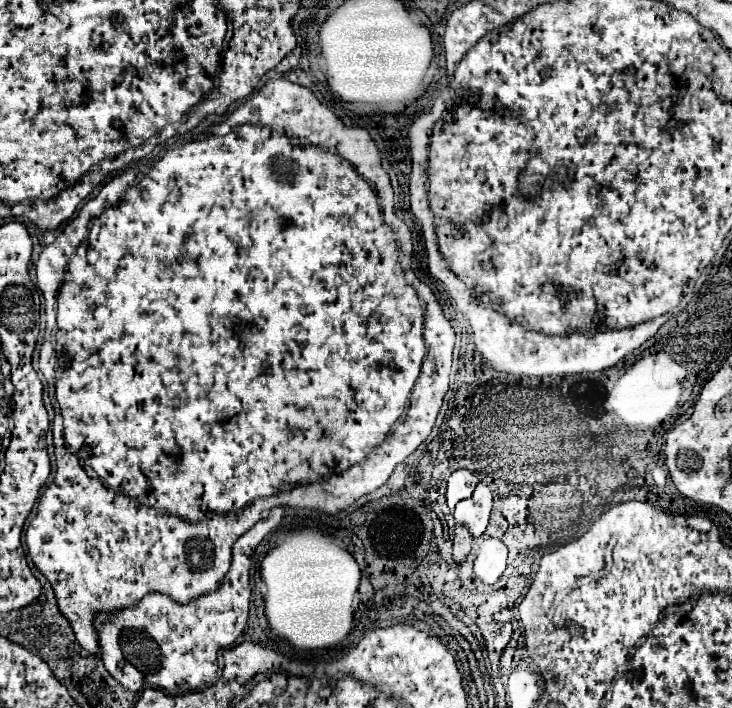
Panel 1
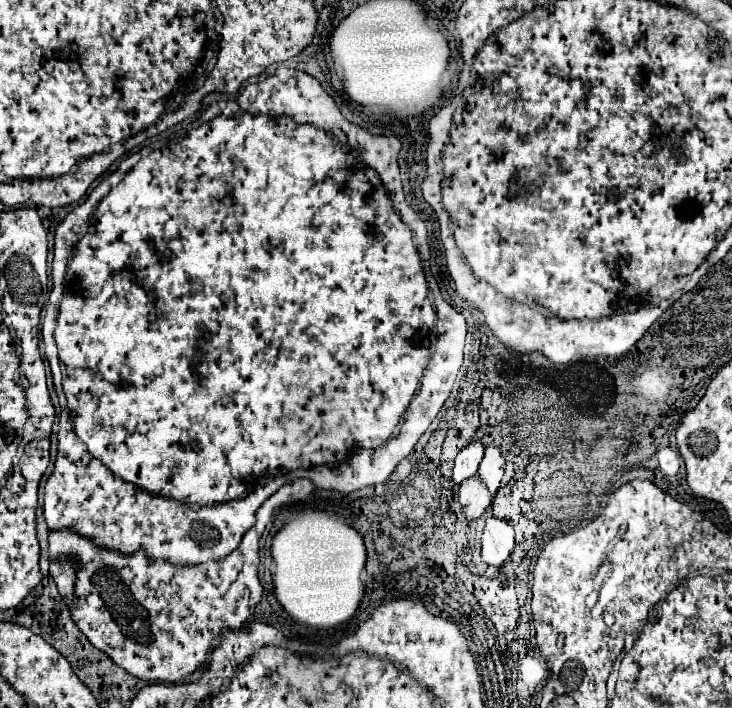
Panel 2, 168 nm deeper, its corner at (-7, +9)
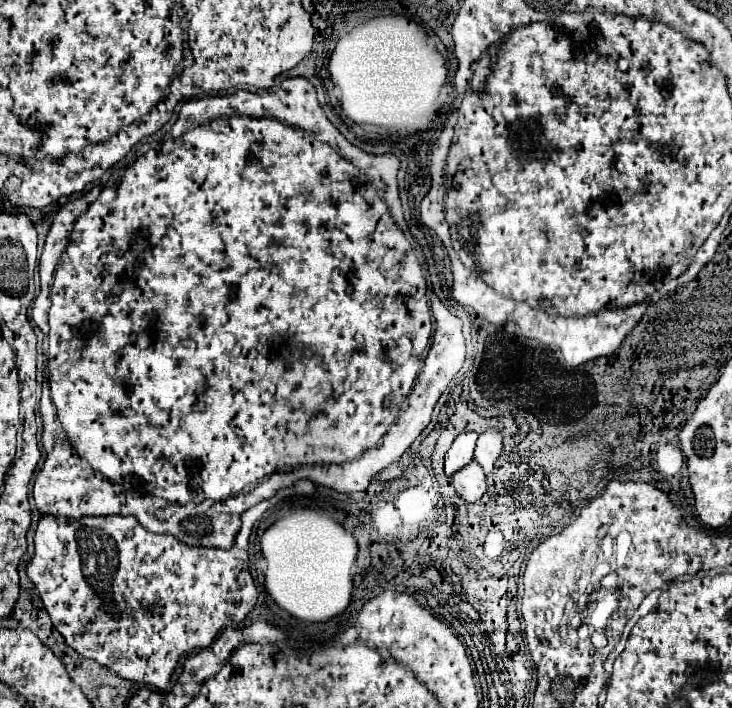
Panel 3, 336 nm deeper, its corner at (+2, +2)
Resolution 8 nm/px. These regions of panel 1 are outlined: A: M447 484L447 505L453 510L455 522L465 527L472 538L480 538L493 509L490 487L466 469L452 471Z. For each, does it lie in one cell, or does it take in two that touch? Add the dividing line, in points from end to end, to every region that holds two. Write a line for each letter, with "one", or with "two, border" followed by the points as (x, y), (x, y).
A: two, border (478, 480), (472, 493), (462, 499), (453, 509)

